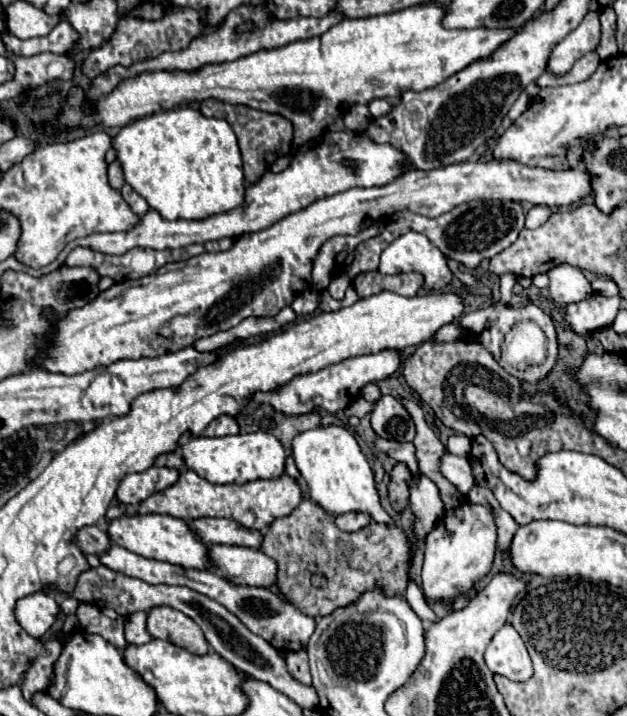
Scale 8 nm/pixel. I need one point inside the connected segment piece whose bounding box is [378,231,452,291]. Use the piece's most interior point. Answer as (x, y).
(410, 252)

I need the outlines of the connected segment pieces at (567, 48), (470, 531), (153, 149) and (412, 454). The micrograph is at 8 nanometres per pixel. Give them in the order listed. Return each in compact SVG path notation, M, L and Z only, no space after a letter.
M590 9L582 23L572 29L562 41L558 41L548 57L548 71L556 77L566 75L572 65L584 57L586 53L594 51L602 37L602 25L600 25L600 11Z
M462 499L458 507L446 513L426 537L424 551L424 595L432 601L450 601L460 591L474 587L492 567L496 553L496 523L490 507L476 505L468 499Z
M172 109L154 113L138 119L132 125L126 125L116 137L114 147L118 151L118 159L122 161L126 183L146 199L146 203L160 211L164 219L208 219L218 213L232 211L244 205L244 171L242 157L238 149L236 135L232 127L224 119L204 117L194 109Z
M378 439L376 445L388 453L390 457L406 463L412 471L416 471L416 449L414 443L400 443L400 441L386 441L386 439Z

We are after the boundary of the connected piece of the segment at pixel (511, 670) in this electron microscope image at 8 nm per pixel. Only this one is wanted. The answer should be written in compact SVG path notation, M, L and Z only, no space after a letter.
M506 623L486 647L486 665L492 673L504 675L510 681L528 681L534 675L532 659L518 631Z

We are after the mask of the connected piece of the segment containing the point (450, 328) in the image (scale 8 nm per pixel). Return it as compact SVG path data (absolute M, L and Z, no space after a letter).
M452 321L448 325L444 325L442 329L438 329L438 333L434 335L436 341L458 341L464 337L464 329L458 321Z

